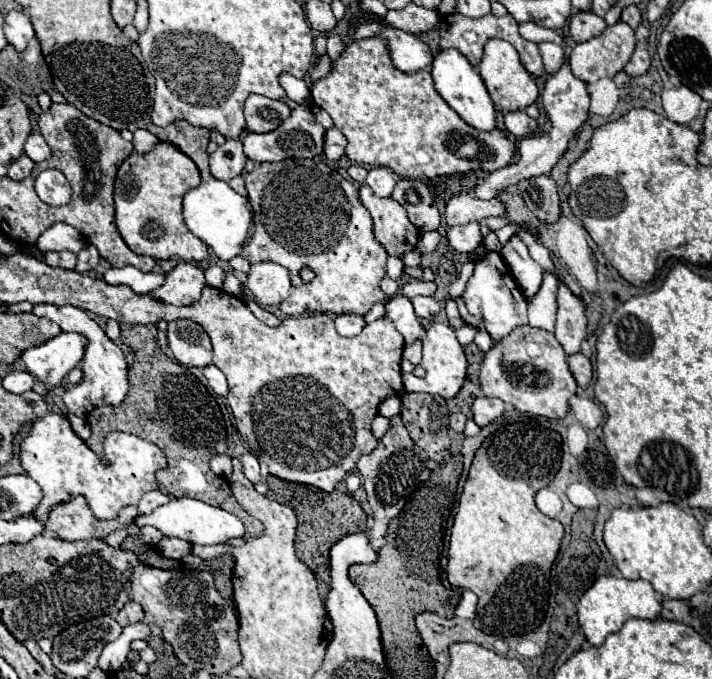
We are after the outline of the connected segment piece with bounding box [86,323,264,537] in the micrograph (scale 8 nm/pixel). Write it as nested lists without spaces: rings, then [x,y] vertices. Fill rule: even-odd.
[[[120,323],[120,341],[132,347],[134,363],[130,367],[130,391],[122,405],[118,407],[98,407],[94,409],[86,421],[92,429],[86,445],[102,454],[104,437],[110,431],[126,431],[138,435],[146,441],[158,445],[166,459],[168,467],[156,473],[158,483],[172,497],[192,497],[204,501],[208,505],[226,509],[234,513],[244,525],[246,531],[254,537],[264,533],[264,525],[248,515],[238,501],[234,499],[230,485],[224,477],[218,477],[210,469],[210,457],[226,451],[226,429],[224,419],[218,409],[218,401],[214,393],[204,387],[196,375],[190,373],[188,367],[172,361],[156,341],[156,325],[130,325]]]

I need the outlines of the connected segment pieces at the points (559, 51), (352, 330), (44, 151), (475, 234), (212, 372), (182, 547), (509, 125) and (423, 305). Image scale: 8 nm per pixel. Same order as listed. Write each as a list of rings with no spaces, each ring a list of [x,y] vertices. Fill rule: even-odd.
[[[540,43],[540,55],[542,55],[542,61],[544,61],[544,71],[548,75],[554,75],[560,65],[564,63],[564,49],[554,45],[554,43]]]
[[[338,315],[338,317],[334,317],[334,325],[340,335],[354,337],[364,329],[366,323],[364,323],[364,317],[360,317],[360,315]]]
[[[32,133],[32,135],[28,135],[26,145],[24,145],[24,153],[26,153],[32,161],[36,161],[36,163],[40,163],[40,161],[48,161],[50,155],[52,155],[48,143],[44,141],[44,137],[42,137],[40,133]]]
[[[468,223],[462,227],[450,227],[446,233],[448,245],[460,253],[472,253],[480,243],[480,225]]]
[[[206,365],[202,369],[204,377],[206,377],[210,388],[217,395],[226,395],[228,393],[228,385],[226,385],[226,375],[216,367],[216,365]]]
[[[164,537],[160,541],[160,551],[164,557],[168,559],[182,559],[186,553],[190,553],[190,543],[182,541],[182,539],[170,539],[170,537]]]
[[[512,111],[504,115],[504,125],[514,137],[526,137],[536,131],[536,121],[528,117],[524,111]]]
[[[414,297],[412,305],[414,305],[416,315],[422,317],[422,319],[432,319],[440,311],[440,305],[432,297]]]

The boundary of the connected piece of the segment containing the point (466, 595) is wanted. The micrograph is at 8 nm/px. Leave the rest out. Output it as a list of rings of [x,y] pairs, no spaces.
[[[462,589],[462,599],[460,603],[456,605],[456,615],[458,617],[464,617],[464,619],[474,619],[476,617],[476,603],[478,603],[478,597],[468,591],[468,589]]]

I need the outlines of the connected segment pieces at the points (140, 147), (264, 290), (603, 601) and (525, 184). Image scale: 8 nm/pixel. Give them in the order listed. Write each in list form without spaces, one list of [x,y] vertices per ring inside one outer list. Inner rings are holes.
[[[138,129],[138,131],[134,131],[132,145],[134,145],[134,151],[136,151],[138,155],[152,151],[156,143],[158,143],[158,139],[156,139],[150,131],[146,131],[146,129]]]
[[[256,263],[248,273],[246,287],[262,305],[280,305],[290,291],[290,275],[282,265]]]
[[[602,575],[594,581],[594,585],[582,595],[580,603],[578,603],[578,621],[582,627],[582,633],[586,635],[586,639],[592,645],[602,645],[606,635],[616,633],[622,629],[622,625],[630,619],[630,617],[638,617],[638,619],[656,619],[660,615],[662,603],[660,603],[660,595],[654,591],[654,587],[650,583],[646,583],[644,579],[624,579],[624,577],[612,577],[612,575]]]
[[[548,175],[524,179],[518,183],[518,193],[524,195],[528,209],[544,223],[554,225],[560,217],[560,199],[556,183]]]

